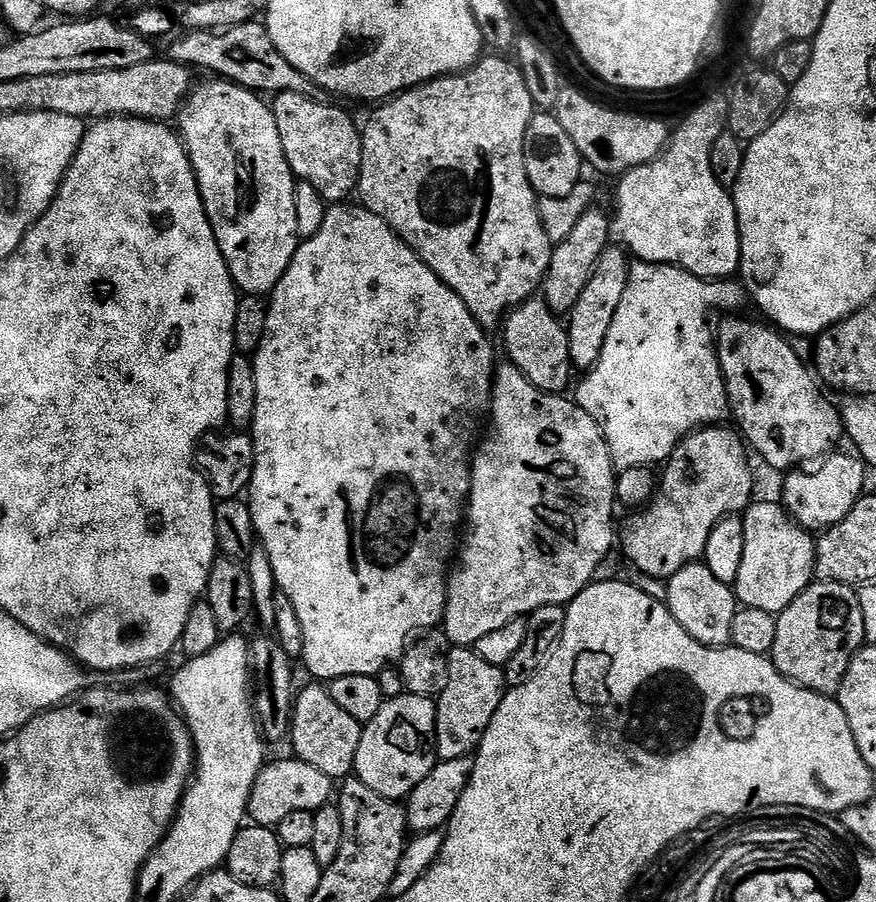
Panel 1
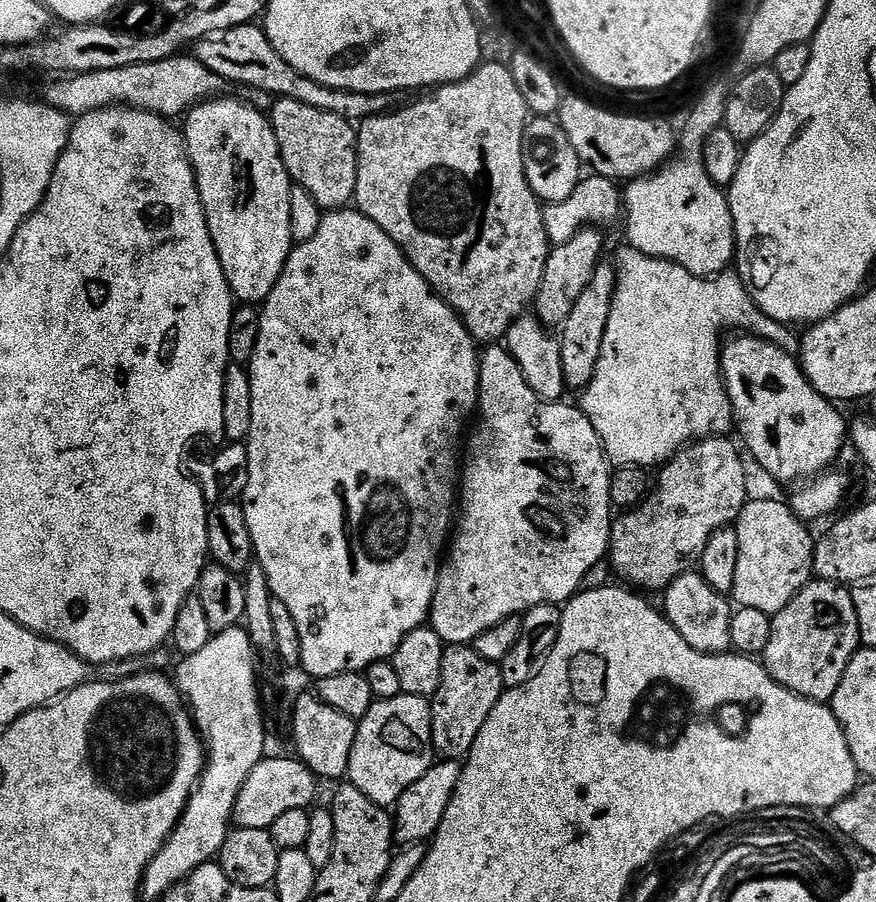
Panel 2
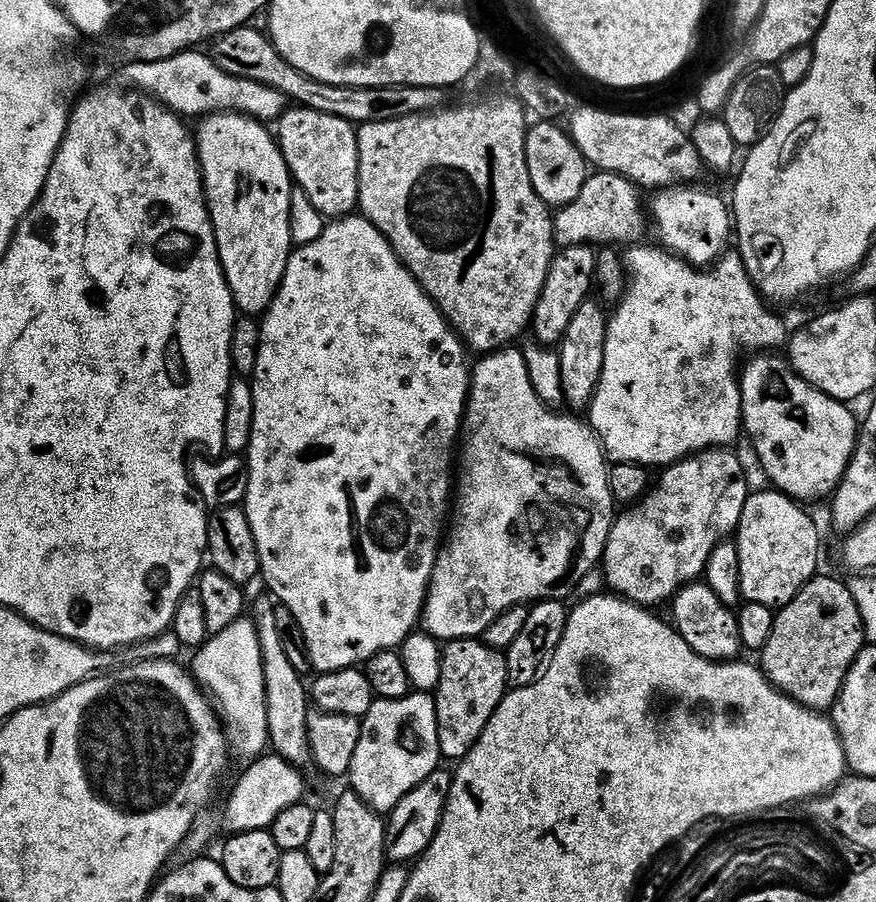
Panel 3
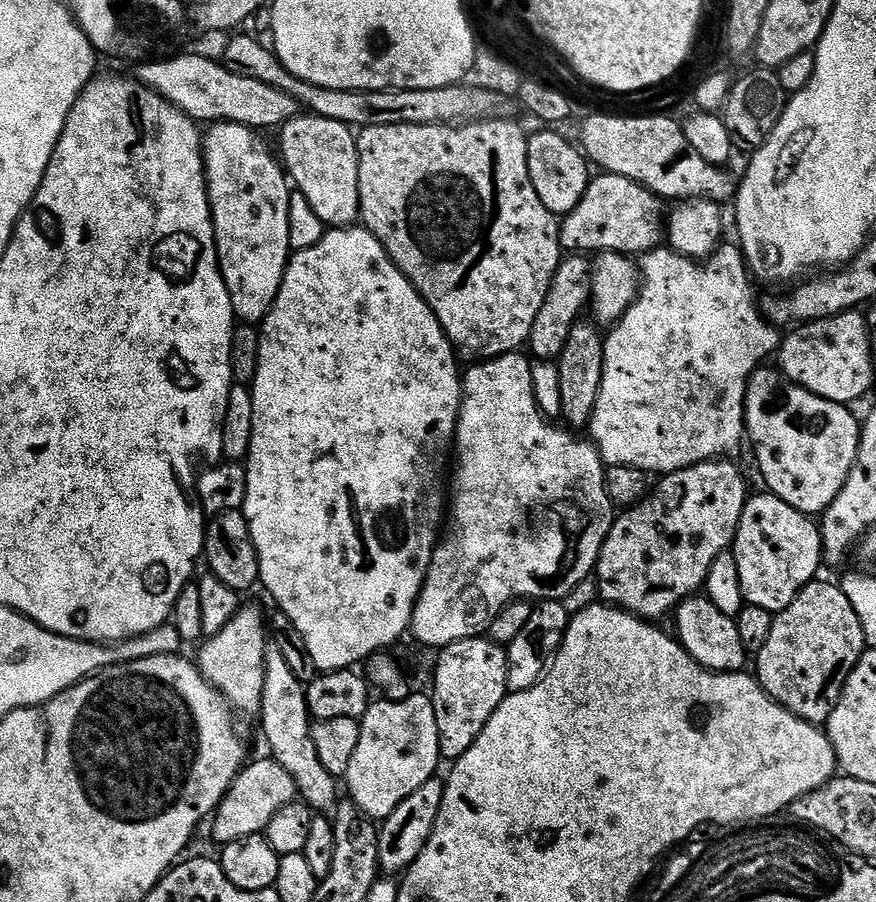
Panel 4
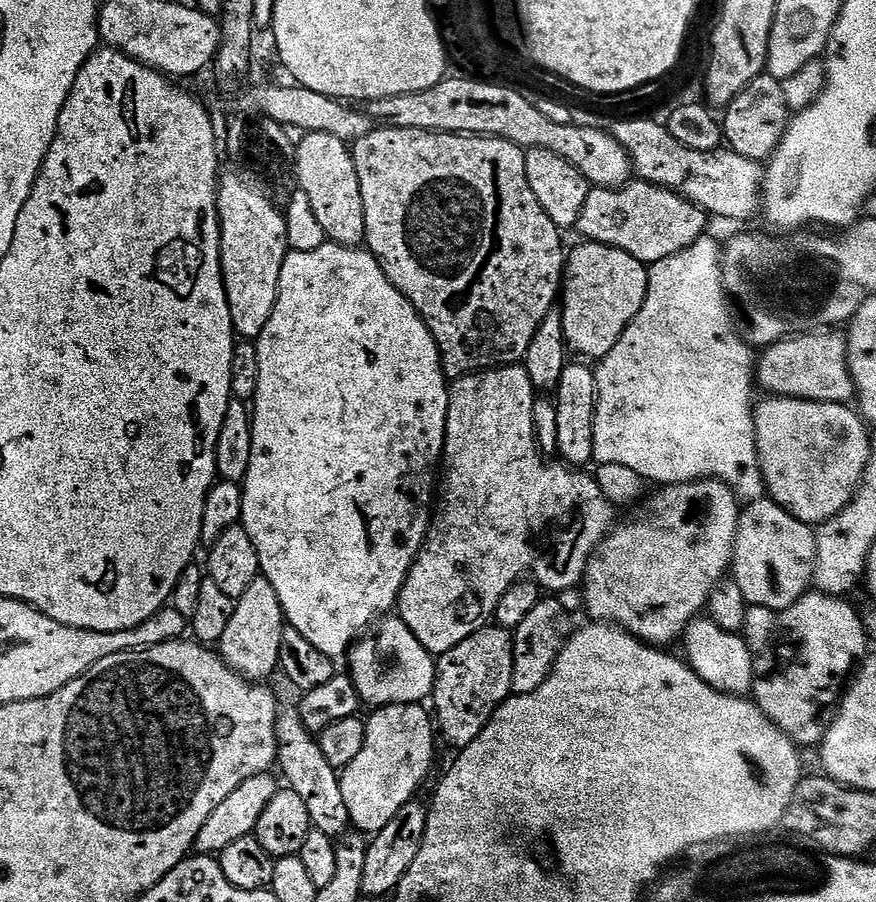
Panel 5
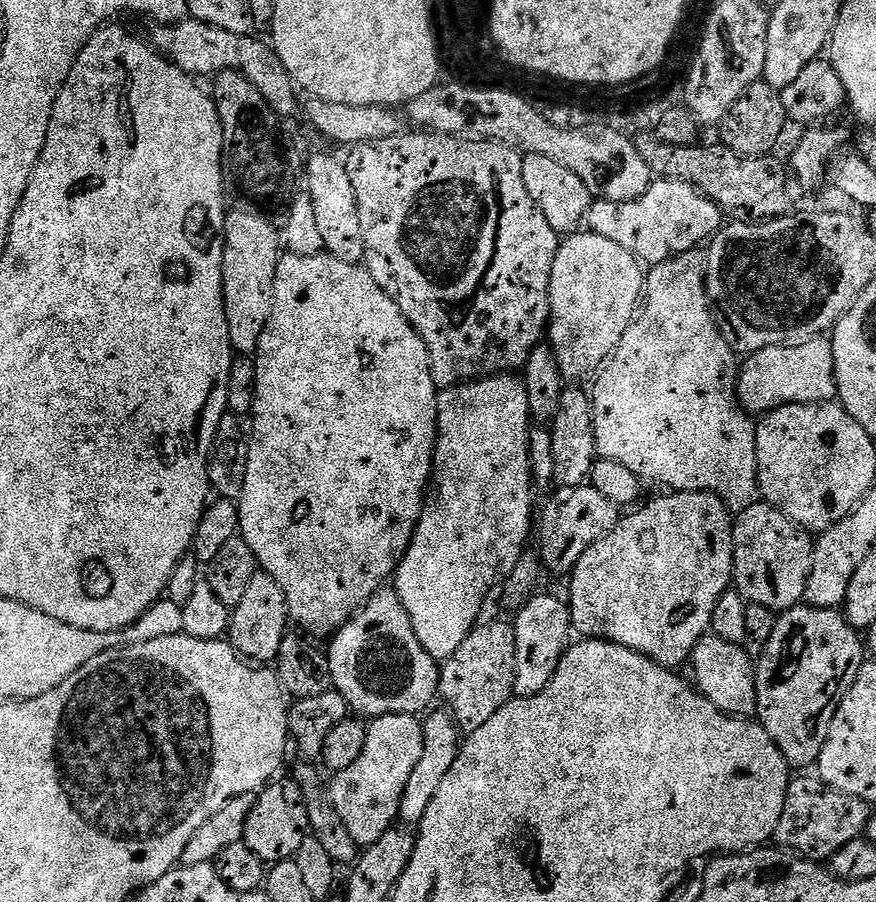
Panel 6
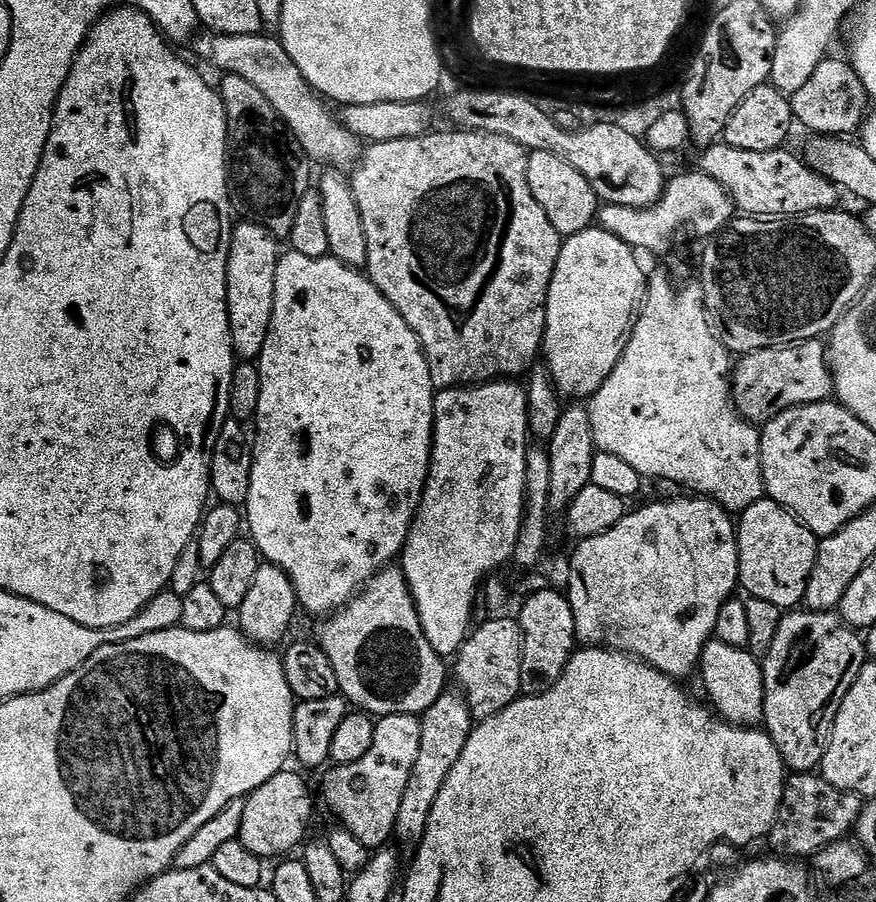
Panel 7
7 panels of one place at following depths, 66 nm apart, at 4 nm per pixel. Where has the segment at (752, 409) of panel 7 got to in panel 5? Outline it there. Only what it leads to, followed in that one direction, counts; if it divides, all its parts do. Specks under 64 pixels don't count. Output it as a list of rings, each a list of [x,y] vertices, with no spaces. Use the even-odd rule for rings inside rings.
[[[817,330],[815,332],[806,332],[802,336],[791,336],[788,340],[779,340],[776,344],[769,344],[767,348],[759,353],[758,363],[754,368],[754,380],[757,385],[760,384],[765,388],[765,393],[773,396],[789,396],[795,400],[817,400],[818,402],[826,402],[827,404],[842,404],[851,401],[854,396],[852,386],[852,376],[848,372],[848,341],[843,335],[840,336],[836,330]]]

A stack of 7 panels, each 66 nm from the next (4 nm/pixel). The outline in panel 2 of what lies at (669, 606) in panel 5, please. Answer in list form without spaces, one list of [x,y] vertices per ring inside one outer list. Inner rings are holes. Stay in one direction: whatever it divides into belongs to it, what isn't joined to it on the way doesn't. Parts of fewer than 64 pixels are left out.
[[[709,436],[681,448],[659,469],[660,477],[655,477],[648,499],[613,523],[610,561],[622,575],[644,588],[667,589],[699,561],[706,542],[719,528],[739,520],[750,493],[745,457],[737,448],[724,436]],[[668,524],[674,524],[674,544],[668,542],[668,536],[672,540]]]

